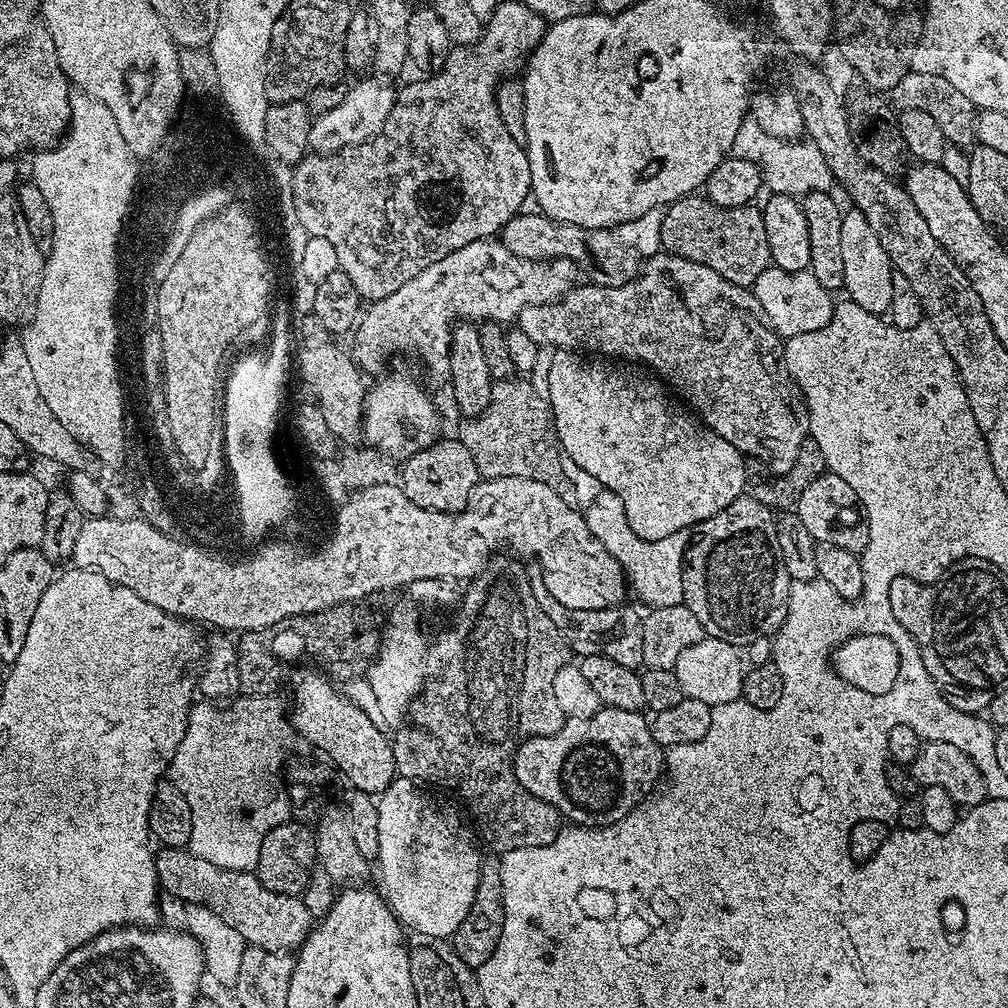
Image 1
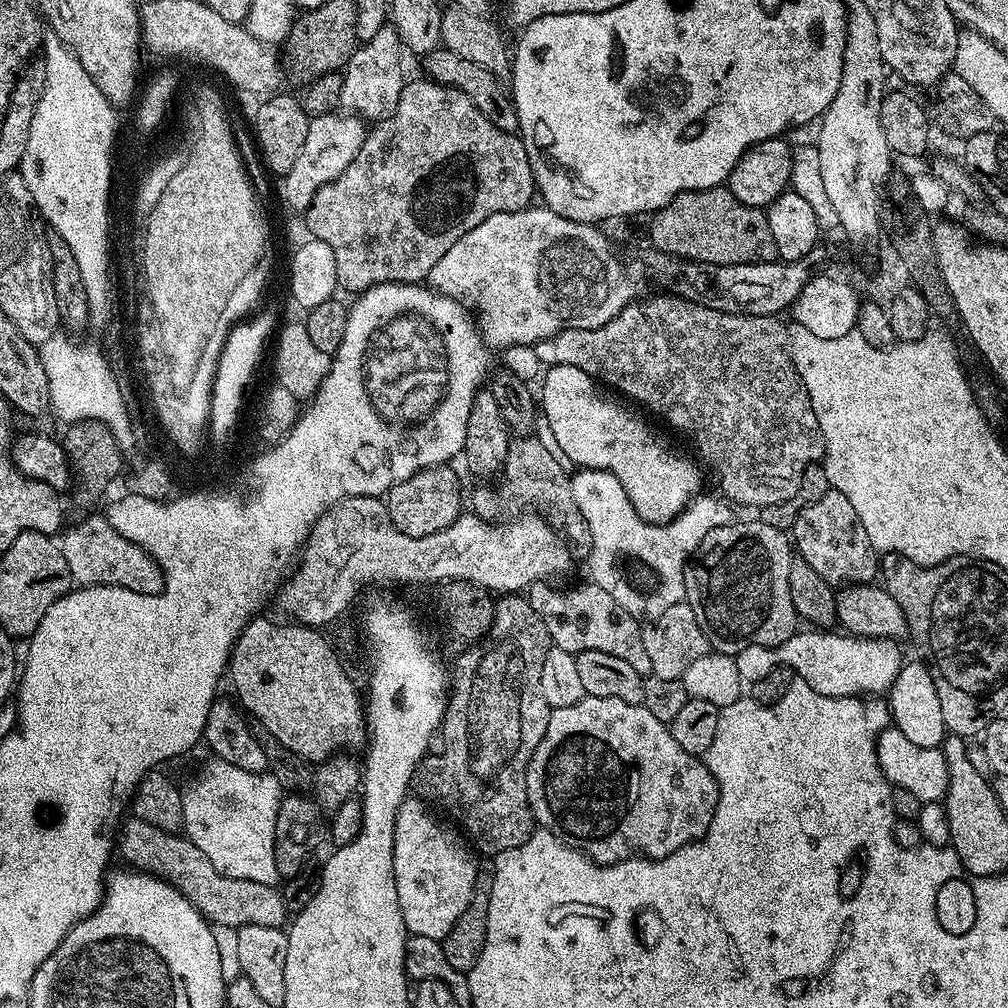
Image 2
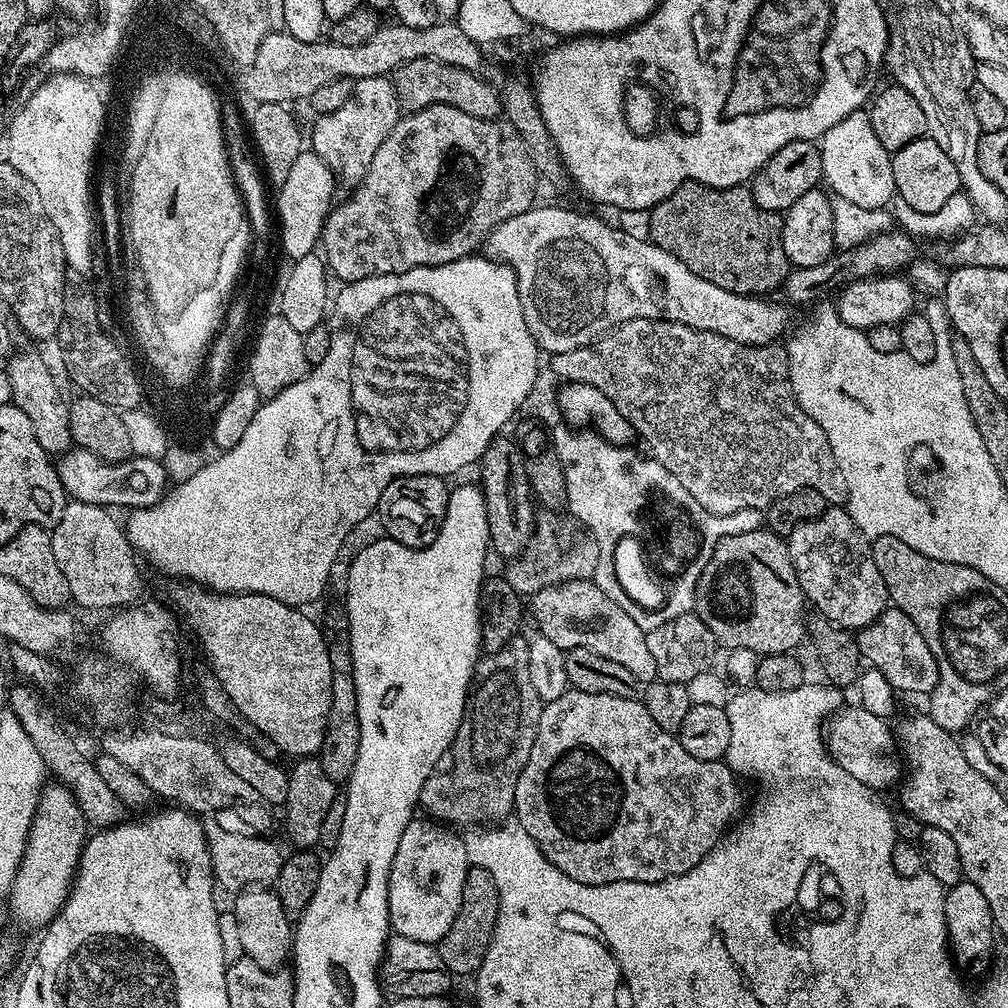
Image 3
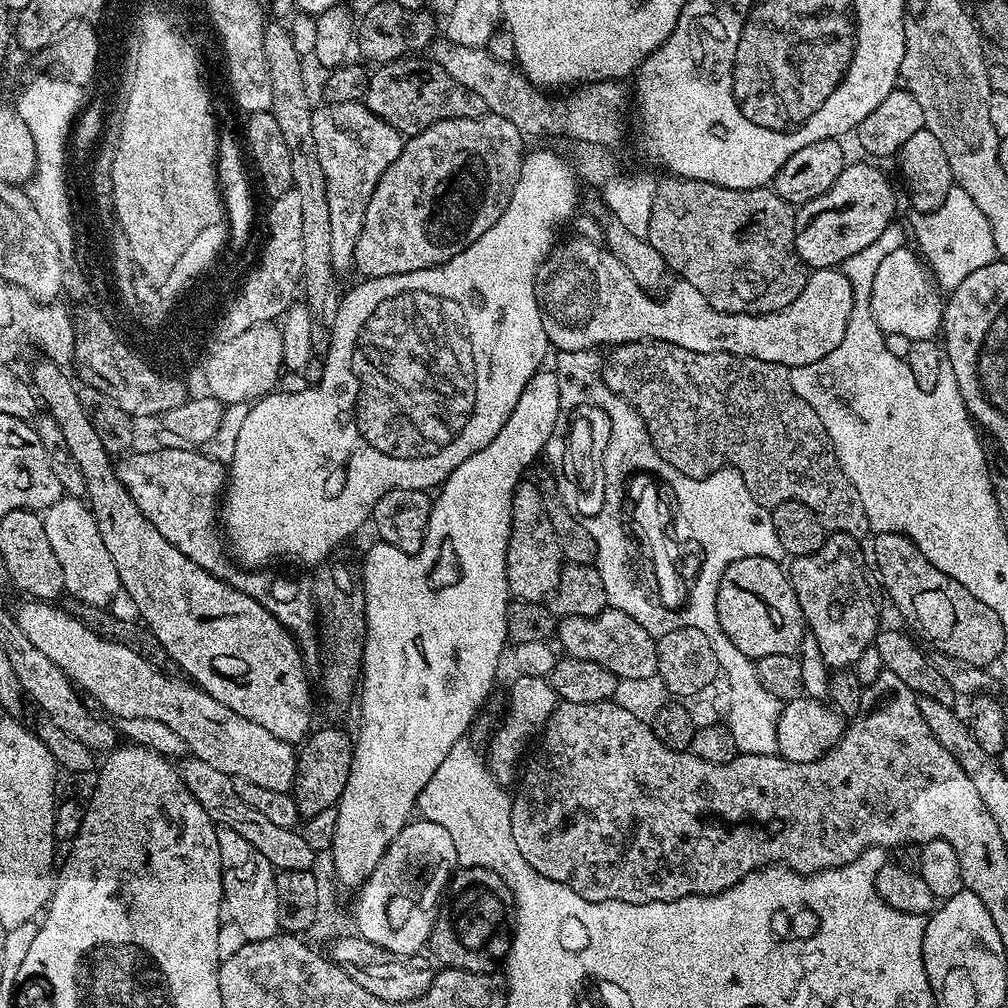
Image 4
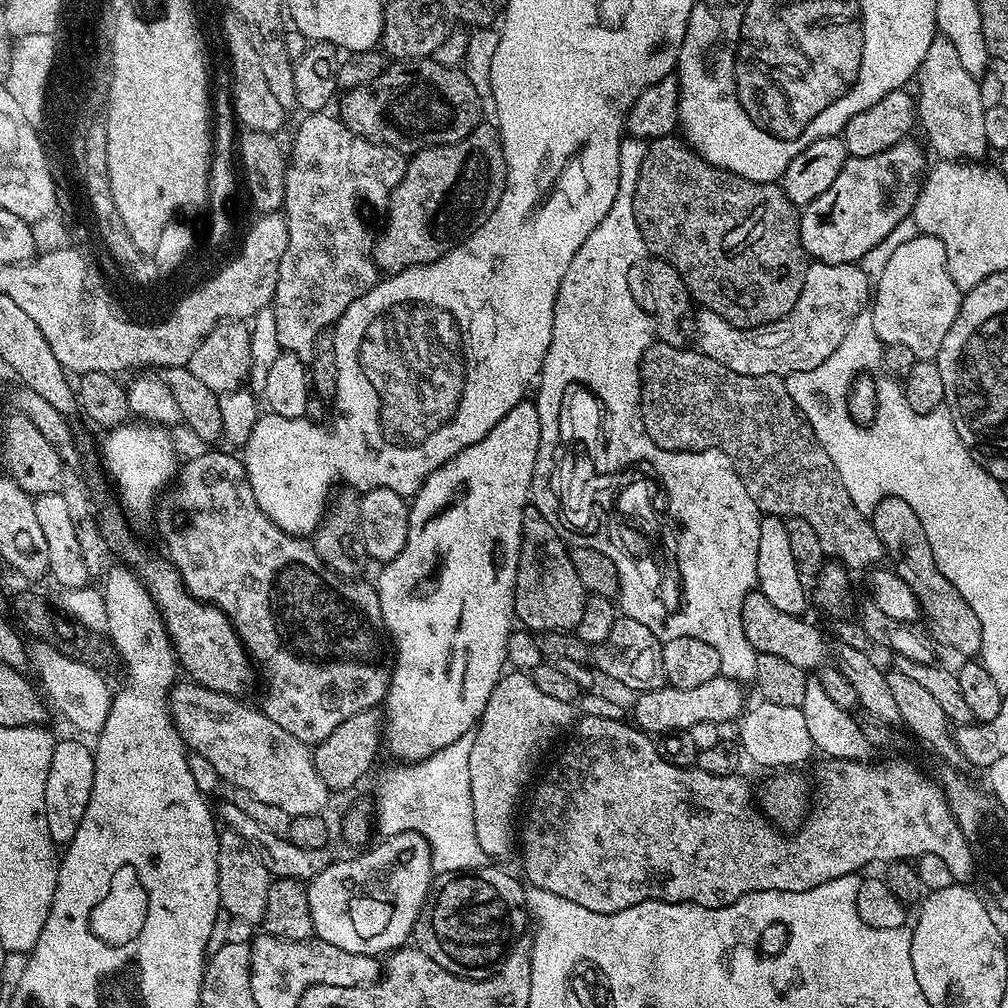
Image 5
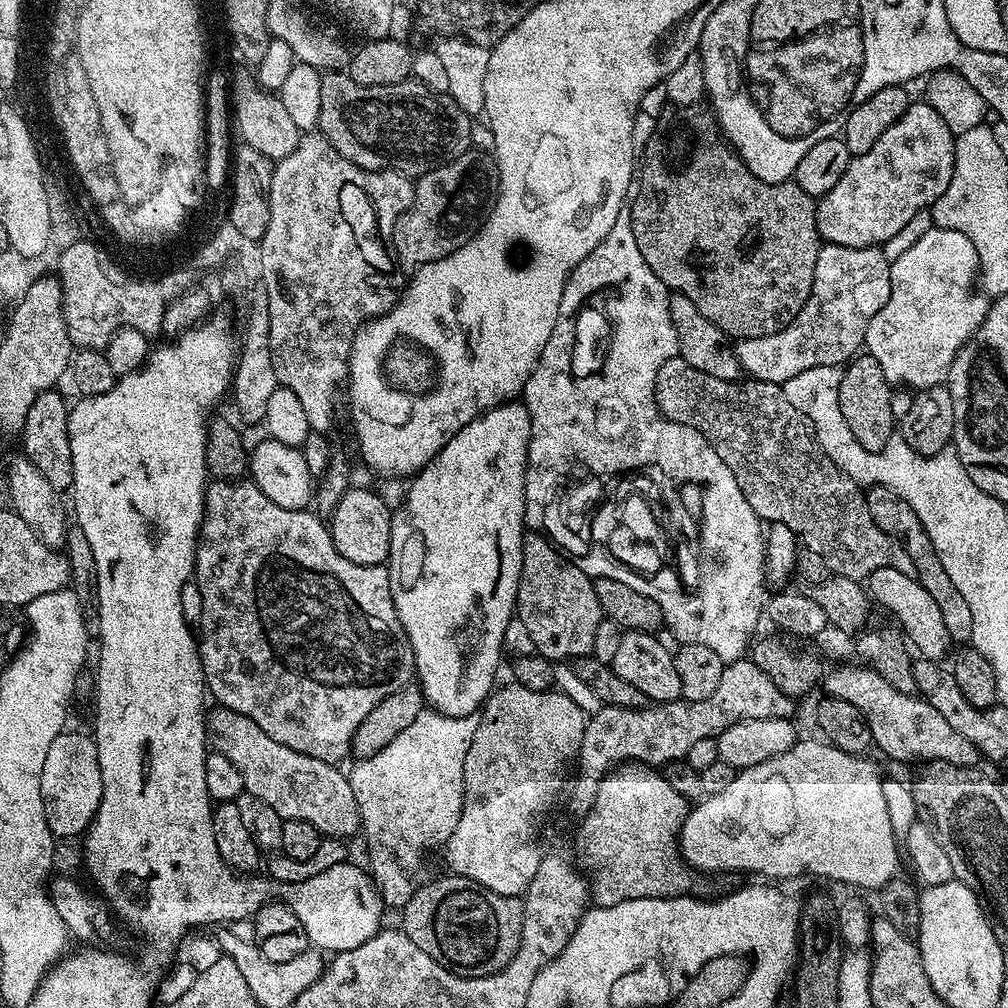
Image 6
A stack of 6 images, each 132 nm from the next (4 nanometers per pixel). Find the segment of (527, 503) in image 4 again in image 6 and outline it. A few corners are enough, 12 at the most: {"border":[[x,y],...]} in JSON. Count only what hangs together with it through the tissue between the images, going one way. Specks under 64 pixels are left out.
{"border":[[525,531],[515,615],[539,655],[593,655],[593,577]]}

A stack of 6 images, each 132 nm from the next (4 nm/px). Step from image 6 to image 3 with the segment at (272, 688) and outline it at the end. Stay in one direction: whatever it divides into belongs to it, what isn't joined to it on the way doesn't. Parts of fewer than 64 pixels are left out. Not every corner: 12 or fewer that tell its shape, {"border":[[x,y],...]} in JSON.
{"border":[[73,446],[55,461],[65,497],[113,509],[166,495],[160,460],[107,464]]}

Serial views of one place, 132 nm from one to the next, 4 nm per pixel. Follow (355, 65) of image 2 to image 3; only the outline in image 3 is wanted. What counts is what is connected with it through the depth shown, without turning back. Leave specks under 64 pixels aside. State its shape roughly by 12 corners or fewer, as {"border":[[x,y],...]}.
{"border":[[388,76],[355,81],[316,116],[311,151],[355,186],[400,120]]}

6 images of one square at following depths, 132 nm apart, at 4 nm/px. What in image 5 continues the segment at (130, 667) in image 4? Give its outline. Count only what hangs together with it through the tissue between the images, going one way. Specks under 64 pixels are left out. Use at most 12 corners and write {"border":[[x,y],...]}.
{"border":[[195,682],[172,721],[232,788],[321,815],[312,748],[259,707]]}

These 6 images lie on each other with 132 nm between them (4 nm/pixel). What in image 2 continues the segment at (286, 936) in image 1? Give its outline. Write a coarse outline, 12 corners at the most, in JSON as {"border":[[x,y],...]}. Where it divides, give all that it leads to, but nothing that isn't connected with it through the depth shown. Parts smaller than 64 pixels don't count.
{"border":[[135,816],[117,853],[209,923],[283,927],[281,891],[226,877],[185,835]]}

